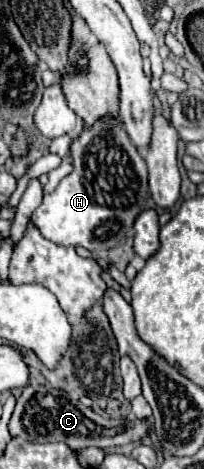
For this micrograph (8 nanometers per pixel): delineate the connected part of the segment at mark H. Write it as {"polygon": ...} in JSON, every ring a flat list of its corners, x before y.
{"polygon":[[103,116,95,124,85,124,73,138,69,156,73,158,73,172,51,194,43,196,31,220,55,244,83,246,103,254,125,238,135,218,145,210,147,164,129,140,123,122,115,116]]}

